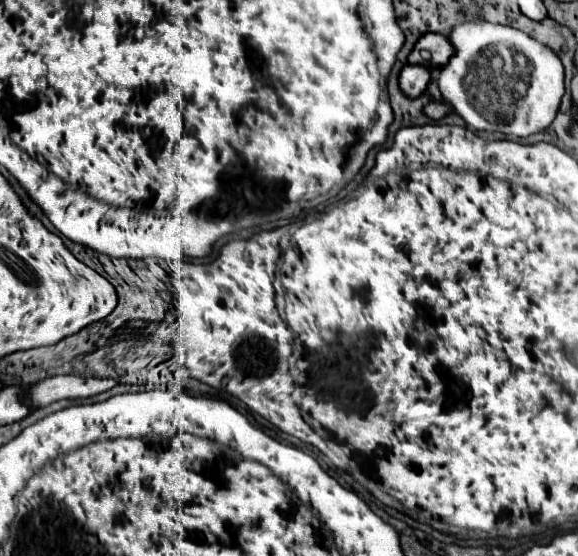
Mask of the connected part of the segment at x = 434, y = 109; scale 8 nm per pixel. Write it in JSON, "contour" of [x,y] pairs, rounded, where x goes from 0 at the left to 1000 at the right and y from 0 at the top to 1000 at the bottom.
{"contour":[[[746,182],[742,189],[735,189],[735,196],[732,196],[732,203],[742,210],[742,214],[763,214],[766,207],[773,207],[780,200],[780,192],[777,189],[770,189],[770,185],[753,185],[753,182]]]}

